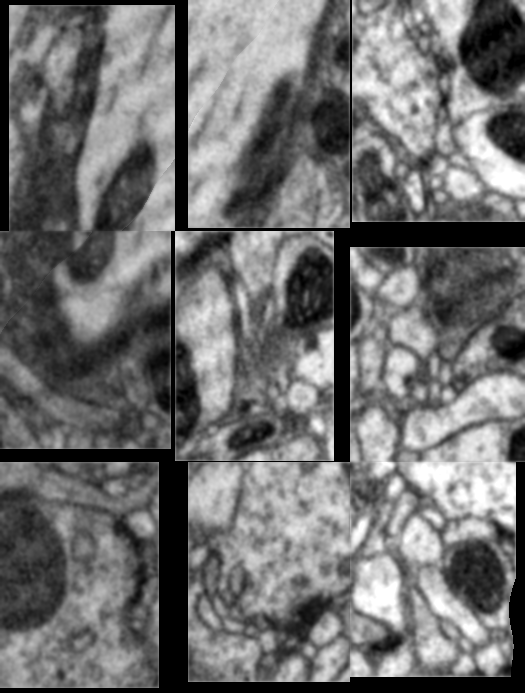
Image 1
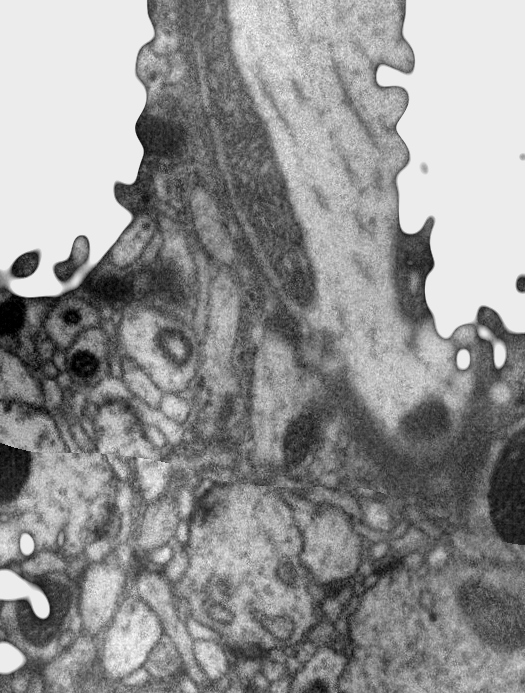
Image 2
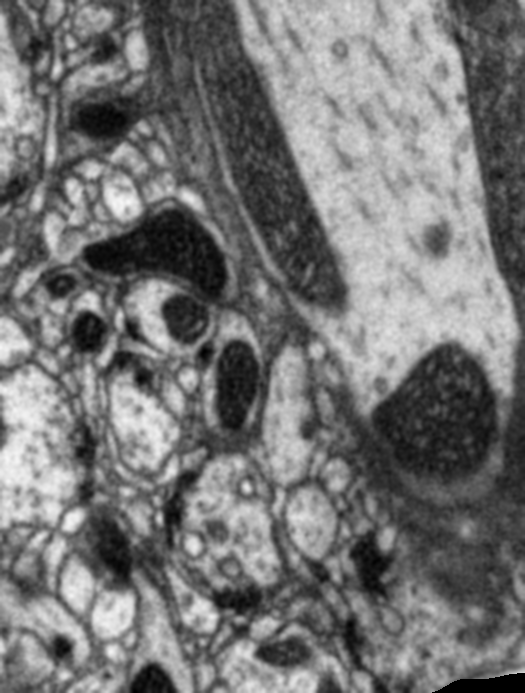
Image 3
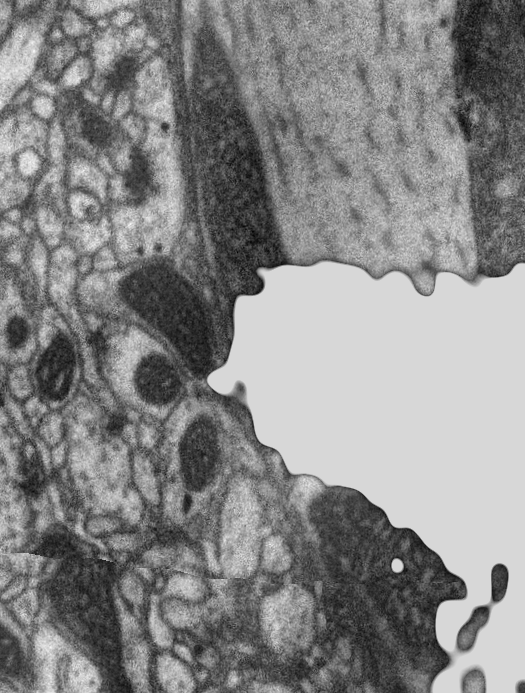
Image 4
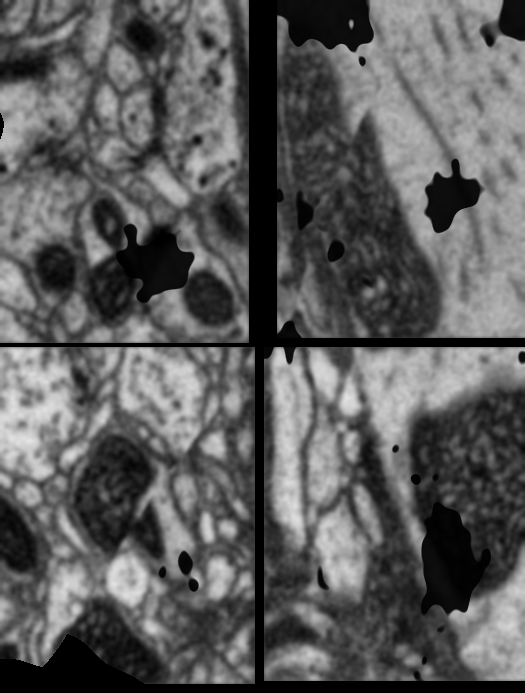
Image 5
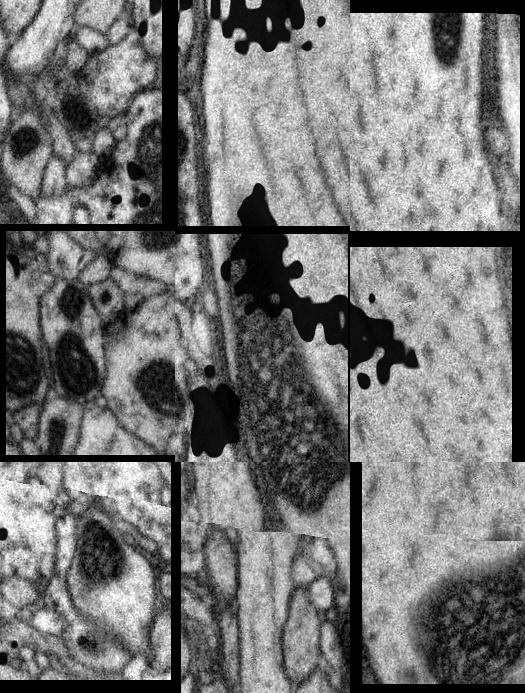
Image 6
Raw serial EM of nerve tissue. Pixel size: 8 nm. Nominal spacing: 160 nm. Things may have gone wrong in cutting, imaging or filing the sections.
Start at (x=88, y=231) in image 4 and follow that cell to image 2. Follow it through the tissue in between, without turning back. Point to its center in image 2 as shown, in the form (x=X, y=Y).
(x=129, y=243)

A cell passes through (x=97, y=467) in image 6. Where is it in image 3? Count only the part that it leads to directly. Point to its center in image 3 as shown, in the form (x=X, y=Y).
(x=148, y=433)

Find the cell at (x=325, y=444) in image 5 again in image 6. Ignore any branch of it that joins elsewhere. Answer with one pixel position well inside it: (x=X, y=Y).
(x=301, y=632)

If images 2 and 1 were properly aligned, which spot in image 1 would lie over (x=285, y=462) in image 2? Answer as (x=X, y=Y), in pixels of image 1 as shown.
(x=195, y=450)

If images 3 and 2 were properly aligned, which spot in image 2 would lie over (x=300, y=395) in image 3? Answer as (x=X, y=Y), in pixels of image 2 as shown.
(x=283, y=434)

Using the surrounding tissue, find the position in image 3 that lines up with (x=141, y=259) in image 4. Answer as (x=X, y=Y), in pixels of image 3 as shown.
(x=153, y=208)

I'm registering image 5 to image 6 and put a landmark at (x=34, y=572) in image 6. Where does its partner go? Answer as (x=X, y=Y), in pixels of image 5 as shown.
(x=38, y=471)

